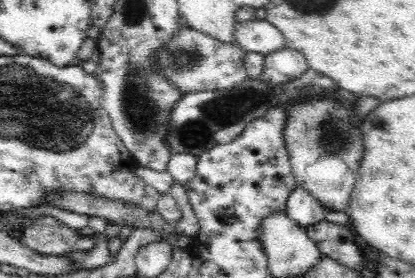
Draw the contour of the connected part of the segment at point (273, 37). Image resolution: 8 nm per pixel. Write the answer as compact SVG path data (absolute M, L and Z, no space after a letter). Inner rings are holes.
M251 19L235 22L233 40L245 52L255 52L263 56L284 48L285 41L279 29L265 19Z

